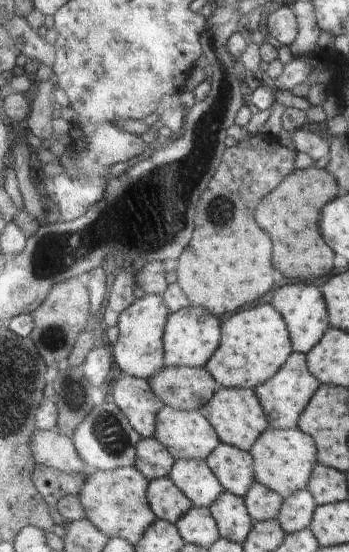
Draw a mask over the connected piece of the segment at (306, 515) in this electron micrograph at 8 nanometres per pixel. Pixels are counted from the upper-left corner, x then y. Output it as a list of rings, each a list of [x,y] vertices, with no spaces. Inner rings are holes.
[[[310,489],[303,490],[285,500],[279,520],[288,534],[296,533],[311,527],[318,507]]]

